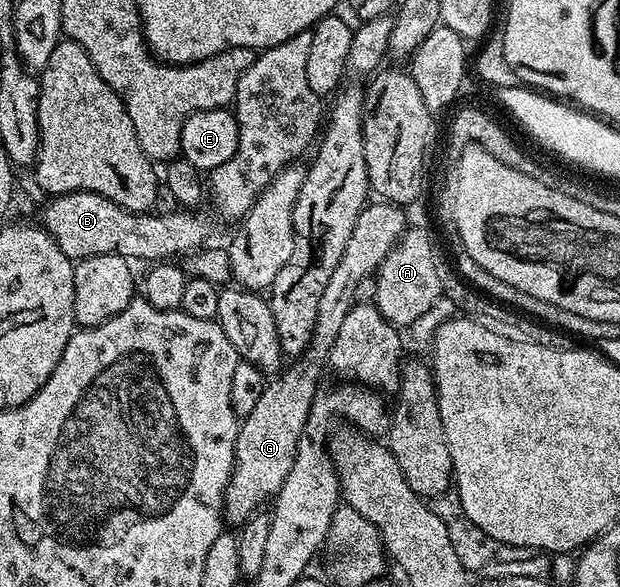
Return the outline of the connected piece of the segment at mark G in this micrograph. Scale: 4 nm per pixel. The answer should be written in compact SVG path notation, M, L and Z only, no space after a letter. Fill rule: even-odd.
M370 202L363 208L360 218L356 218L356 226L352 226L352 238L348 238L348 246L344 246L344 254L340 262L336 262L336 270L332 270L324 286L324 295L320 297L320 307L316 310L316 326L308 346L302 351L301 357L291 363L294 365L290 369L287 367L267 383L260 399L256 401L256 410L252 410L252 414L241 421L234 447L234 473L230 475L228 486L222 494L222 514L227 525L245 524L249 516L263 507L265 500L266 503L273 501L280 486L284 486L284 478L288 478L288 470L292 470L292 462L296 458L298 439L306 425L306 415L310 413L314 397L320 391L318 379L327 371L332 342L336 342L336 334L340 334L344 314L348 314L348 310L355 305L356 282L377 273L384 258L406 231L408 221L402 212L405 211L399 205L389 202Z

